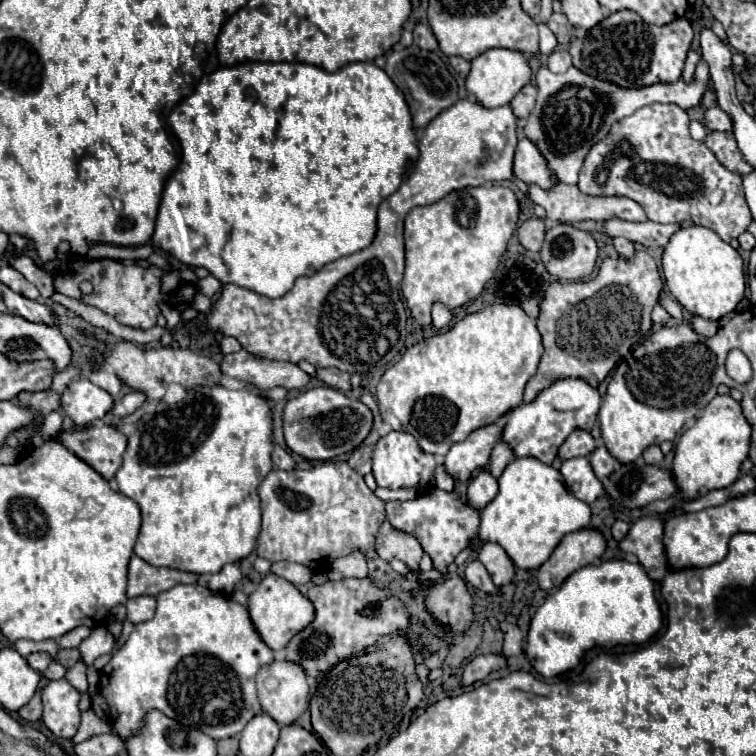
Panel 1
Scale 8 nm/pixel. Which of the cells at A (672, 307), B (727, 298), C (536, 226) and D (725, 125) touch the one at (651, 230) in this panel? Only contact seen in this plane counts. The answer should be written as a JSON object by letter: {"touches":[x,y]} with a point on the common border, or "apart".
{"A":"apart","B":{"touches":[669,238]},"C":"apart","D":"apart"}

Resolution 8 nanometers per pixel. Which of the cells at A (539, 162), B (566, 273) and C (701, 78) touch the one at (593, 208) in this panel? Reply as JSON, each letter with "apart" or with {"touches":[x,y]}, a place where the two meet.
{"A":{"touches":[542,187]},"B":{"touches":[566,223]},"C":{"touches":[566,183]}}

